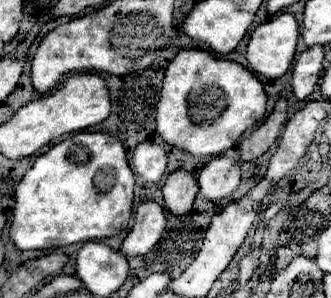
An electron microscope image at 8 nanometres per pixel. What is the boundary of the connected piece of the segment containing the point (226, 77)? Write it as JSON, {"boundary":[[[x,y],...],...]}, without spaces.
{"boundary":[[[185,48],[169,62],[165,70],[161,98],[157,102],[157,116],[155,116],[157,132],[155,134],[165,144],[185,150],[191,156],[217,158],[225,150],[229,150],[245,130],[253,128],[265,116],[265,102],[267,102],[267,96],[265,96],[261,80],[253,76],[247,68],[243,68],[237,62],[213,58],[211,54],[203,50]]]}

